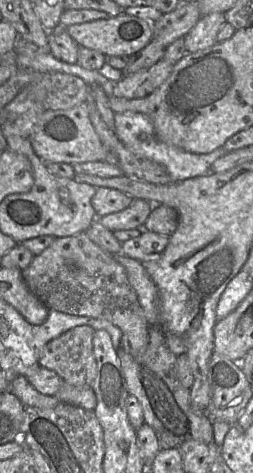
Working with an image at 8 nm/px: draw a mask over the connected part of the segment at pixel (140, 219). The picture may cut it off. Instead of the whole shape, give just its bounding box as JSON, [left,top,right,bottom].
[97,199,153,232]

